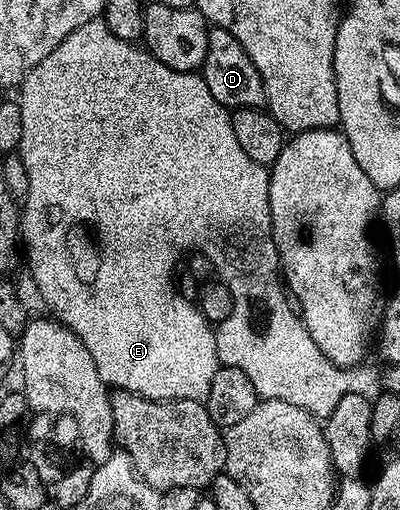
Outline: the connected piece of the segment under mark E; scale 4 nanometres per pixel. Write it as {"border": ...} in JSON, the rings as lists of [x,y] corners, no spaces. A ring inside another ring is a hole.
{"border":[[[97,19],[66,35],[66,39],[62,39],[62,43],[58,43],[58,47],[54,47],[54,51],[50,51],[50,55],[42,59],[42,63],[38,63],[26,74],[18,92],[18,104],[22,111],[22,139],[18,155],[26,167],[28,179],[28,191],[22,201],[20,223],[26,265],[28,261],[32,281],[36,284],[41,299],[53,309],[51,312],[55,320],[61,321],[70,331],[74,331],[74,335],[78,335],[78,339],[82,339],[105,385],[113,390],[125,389],[128,393],[137,393],[140,397],[150,398],[152,401],[171,401],[178,398],[204,401],[209,395],[210,385],[219,366],[229,365],[238,367],[250,378],[250,383],[254,383],[257,398],[294,403],[294,407],[302,407],[317,419],[328,418],[338,401],[346,395],[364,395],[371,399],[380,396],[382,373],[379,368],[376,370],[374,366],[368,365],[369,363],[354,365],[343,370],[345,381],[336,381],[338,367],[330,363],[330,359],[326,359],[322,351],[318,351],[318,343],[309,341],[308,328],[286,292],[280,256],[272,238],[269,170],[254,163],[254,159],[250,159],[250,155],[242,151],[238,138],[234,135],[234,123],[228,106],[218,103],[218,99],[210,95],[210,87],[206,87],[199,72],[183,73],[166,67],[166,63],[153,57],[139,44],[115,37],[110,27],[106,27],[104,20]],[[189,251],[205,253],[214,263],[219,280],[227,283],[230,295],[234,295],[234,311],[230,311],[230,319],[215,326],[214,330],[211,322],[202,316],[199,306],[184,299],[176,284],[176,260],[179,259],[180,253],[187,254]]]}

